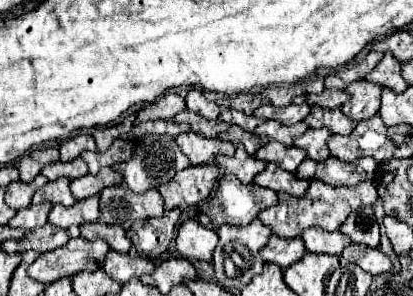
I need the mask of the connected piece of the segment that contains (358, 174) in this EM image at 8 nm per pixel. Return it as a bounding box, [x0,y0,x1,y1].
[296,157,378,187]

